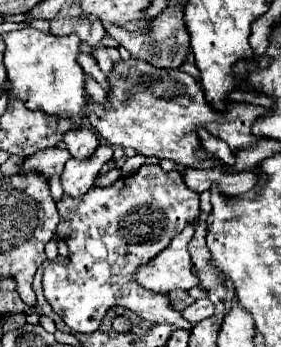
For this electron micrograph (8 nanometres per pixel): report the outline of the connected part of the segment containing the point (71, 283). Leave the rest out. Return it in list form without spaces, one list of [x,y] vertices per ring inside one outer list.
[[[142,165],[136,173],[120,177],[110,187],[92,187],[82,197],[64,195],[56,207],[60,213],[56,231],[70,249],[70,263],[46,267],[42,285],[44,297],[72,331],[96,331],[106,311],[114,305],[122,305],[150,323],[192,329],[170,307],[166,295],[152,293],[134,279],[136,265],[148,263],[200,215],[198,193],[186,187],[178,171],[166,173],[160,165]]]

